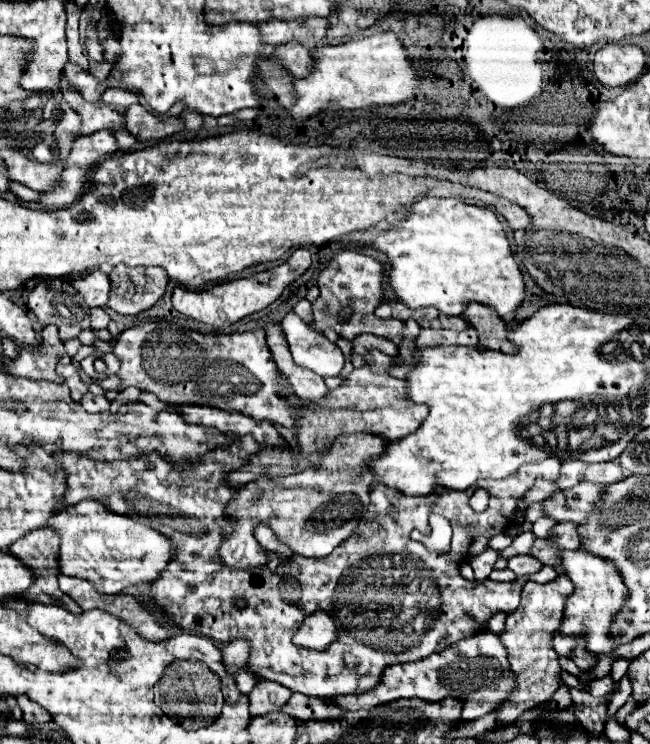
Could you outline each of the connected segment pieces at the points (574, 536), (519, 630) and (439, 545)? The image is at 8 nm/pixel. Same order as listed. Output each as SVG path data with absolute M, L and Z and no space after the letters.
M560 522L552 528L552 534L550 538L554 538L554 542L558 544L558 548L582 548L582 540L580 540L580 534L576 532L576 526L574 524L568 524L568 522Z
M558 574L558 578L548 584L536 584L536 582L524 584L522 604L514 614L508 614L504 632L500 634L500 640L508 650L510 672L514 674L516 686L498 708L496 728L506 728L514 724L518 716L522 716L530 708L546 704L552 698L552 694L558 690L560 682L556 680L560 674L560 664L558 664L558 654L552 650L550 642L560 626L562 610L570 592L572 592L572 582L564 574Z
M432 513L429 517L430 534L420 536L418 530L413 530L410 538L417 542L422 542L428 550L436 550L440 554L446 554L450 550L452 538L452 528L450 522L443 516Z

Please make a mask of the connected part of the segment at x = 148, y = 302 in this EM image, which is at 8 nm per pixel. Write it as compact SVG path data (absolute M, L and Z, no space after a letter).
M118 264L108 276L112 286L108 308L124 316L134 316L154 306L162 298L168 282L164 268L158 266L126 268L124 264Z

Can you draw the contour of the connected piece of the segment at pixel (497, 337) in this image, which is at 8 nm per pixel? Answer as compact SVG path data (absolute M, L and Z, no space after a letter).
M476 302L466 304L464 310L466 322L476 328L480 336L480 346L490 348L490 350L500 350L500 352L516 352L516 346L508 340L508 326L492 308L484 308Z

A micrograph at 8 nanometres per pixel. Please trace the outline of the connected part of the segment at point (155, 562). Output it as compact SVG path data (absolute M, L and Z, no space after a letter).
M84 500L56 512L48 526L60 534L60 572L92 582L98 594L120 594L128 586L156 580L176 546L174 540L144 526L144 522L132 516L116 516L96 500Z

